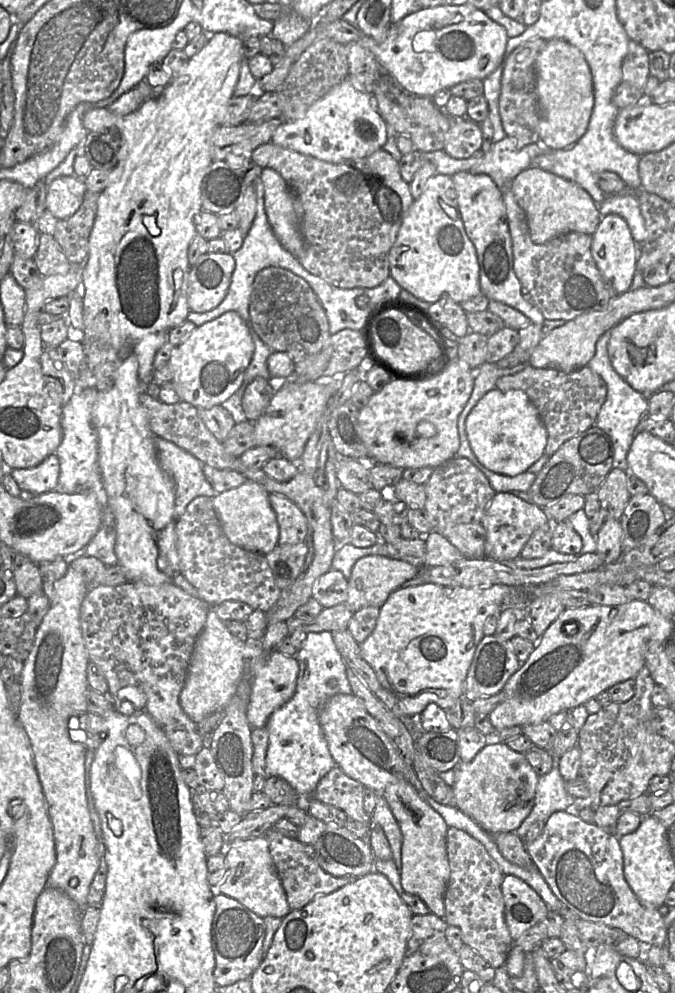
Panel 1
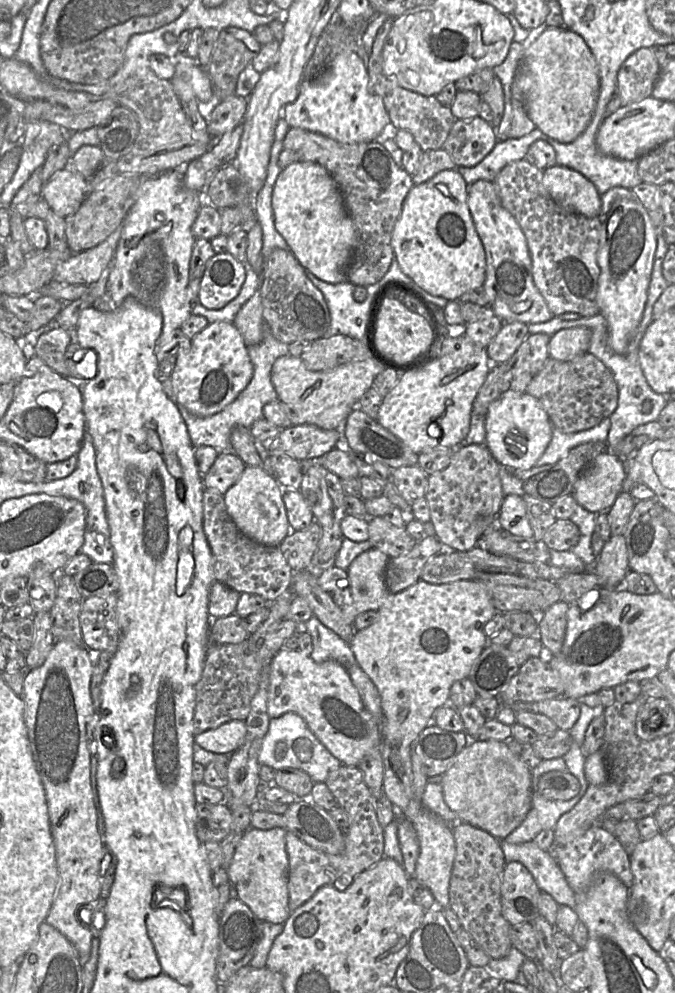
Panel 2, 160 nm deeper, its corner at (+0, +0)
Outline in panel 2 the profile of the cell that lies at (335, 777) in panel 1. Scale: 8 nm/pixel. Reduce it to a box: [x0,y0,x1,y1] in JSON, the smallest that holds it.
[286,765,384,913]

